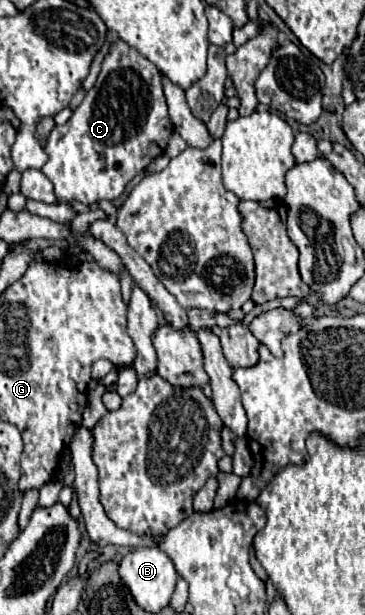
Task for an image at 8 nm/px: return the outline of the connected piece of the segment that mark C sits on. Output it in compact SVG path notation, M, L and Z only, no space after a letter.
M117 41L111 47L111 53L101 65L95 87L91 87L83 103L73 111L71 119L63 125L55 125L47 141L49 161L43 165L45 177L53 183L55 195L59 201L71 203L79 201L83 205L93 205L103 199L115 201L123 195L127 183L139 175L151 161L165 153L167 141L173 133L173 125L167 115L167 103L161 89L161 75L149 59L129 47L125 41Z

